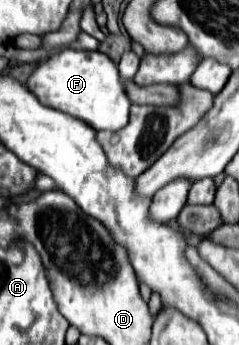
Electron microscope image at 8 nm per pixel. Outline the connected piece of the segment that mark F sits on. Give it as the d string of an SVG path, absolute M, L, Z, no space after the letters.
M65 49L41 61L27 79L27 89L51 109L81 119L95 131L119 131L129 121L129 99L119 79L117 65L99 51Z

